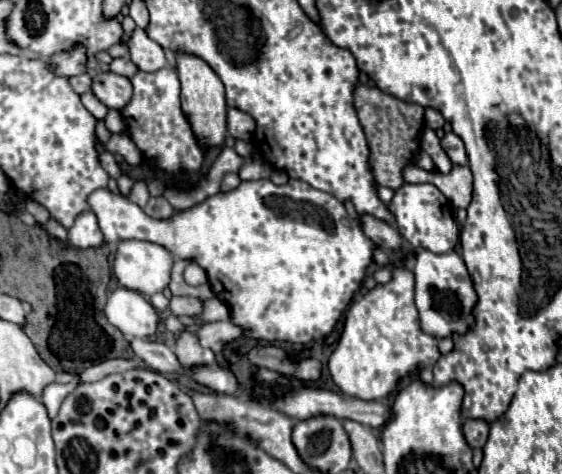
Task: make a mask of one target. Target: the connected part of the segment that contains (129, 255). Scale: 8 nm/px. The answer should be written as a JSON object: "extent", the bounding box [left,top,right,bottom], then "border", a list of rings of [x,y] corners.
{"extent":[115,241,173,295],"border":[[[121,241],[115,257],[115,277],[127,289],[143,295],[161,293],[171,281],[173,255],[149,241]]]}

